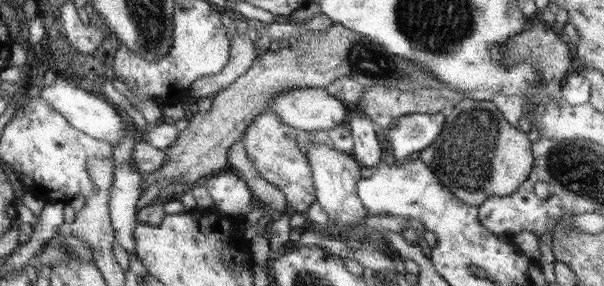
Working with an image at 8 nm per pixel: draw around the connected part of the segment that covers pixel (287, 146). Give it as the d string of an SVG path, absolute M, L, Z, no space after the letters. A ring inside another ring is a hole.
M266 109L263 114L254 118L242 136L247 157L253 162L253 167L259 170L261 177L267 183L281 190L287 199L287 204L301 214L307 212L310 204L316 202L312 170L298 143L298 138L302 138L305 134L308 132L284 123L275 111Z

